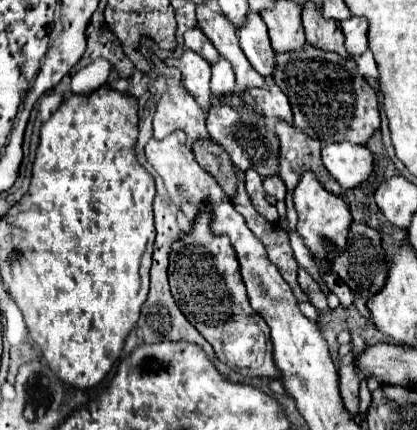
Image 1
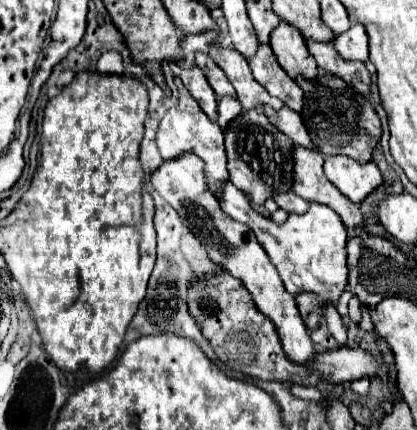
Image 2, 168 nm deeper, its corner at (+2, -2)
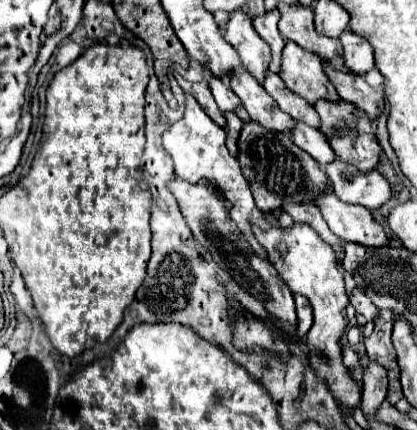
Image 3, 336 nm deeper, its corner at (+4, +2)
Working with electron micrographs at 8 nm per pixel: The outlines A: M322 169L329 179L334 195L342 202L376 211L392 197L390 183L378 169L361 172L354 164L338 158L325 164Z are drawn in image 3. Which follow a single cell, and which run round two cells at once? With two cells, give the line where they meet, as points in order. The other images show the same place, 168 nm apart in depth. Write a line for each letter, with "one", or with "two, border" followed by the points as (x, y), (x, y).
A: one

